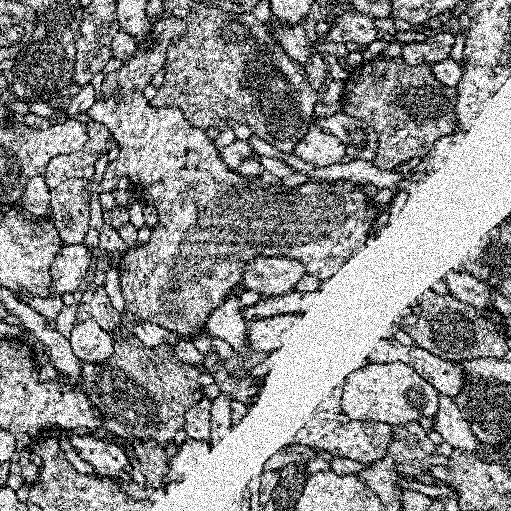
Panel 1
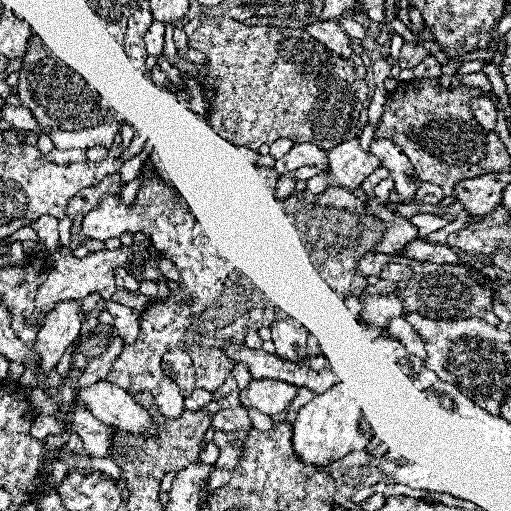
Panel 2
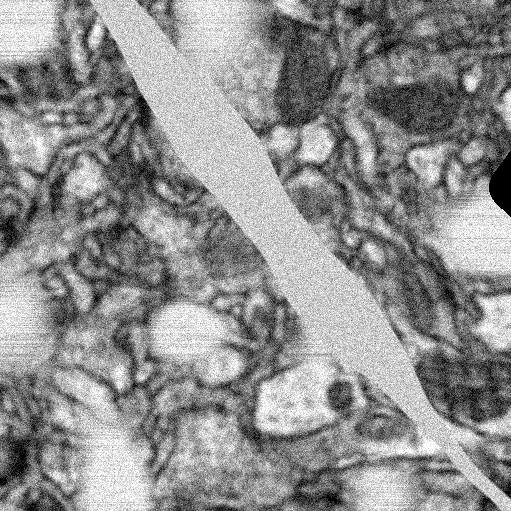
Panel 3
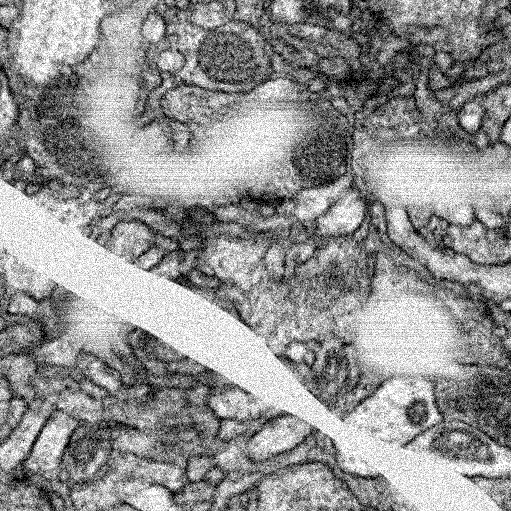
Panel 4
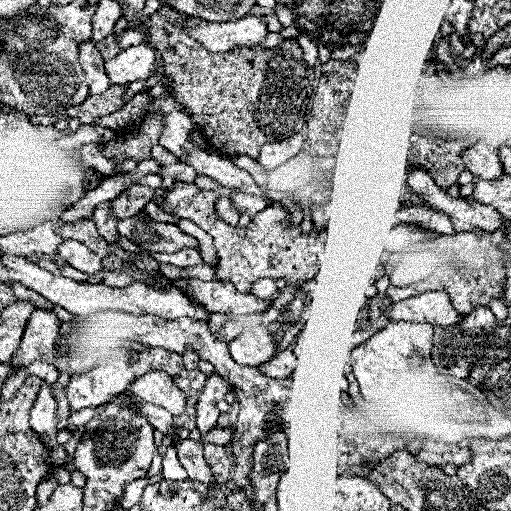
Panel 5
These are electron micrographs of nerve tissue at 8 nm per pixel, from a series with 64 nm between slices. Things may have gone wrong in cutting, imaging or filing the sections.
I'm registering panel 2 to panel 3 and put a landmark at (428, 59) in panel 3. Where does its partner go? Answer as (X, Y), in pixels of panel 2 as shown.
(439, 98)

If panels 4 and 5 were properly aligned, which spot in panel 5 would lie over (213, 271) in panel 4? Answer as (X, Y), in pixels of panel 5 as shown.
(171, 210)

